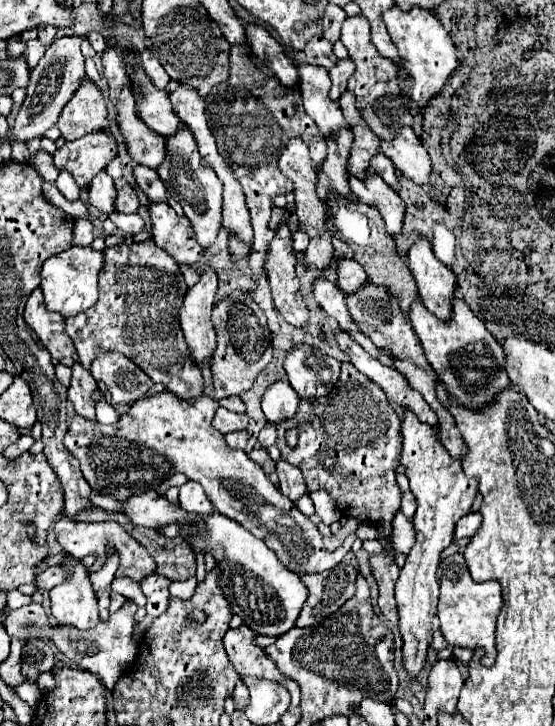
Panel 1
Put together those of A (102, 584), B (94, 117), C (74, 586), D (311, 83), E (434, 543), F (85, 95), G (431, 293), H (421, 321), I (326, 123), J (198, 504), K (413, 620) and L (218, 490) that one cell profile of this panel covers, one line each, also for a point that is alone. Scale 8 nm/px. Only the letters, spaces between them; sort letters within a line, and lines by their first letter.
A
B F
C
D I
E K
G
H
J
L

